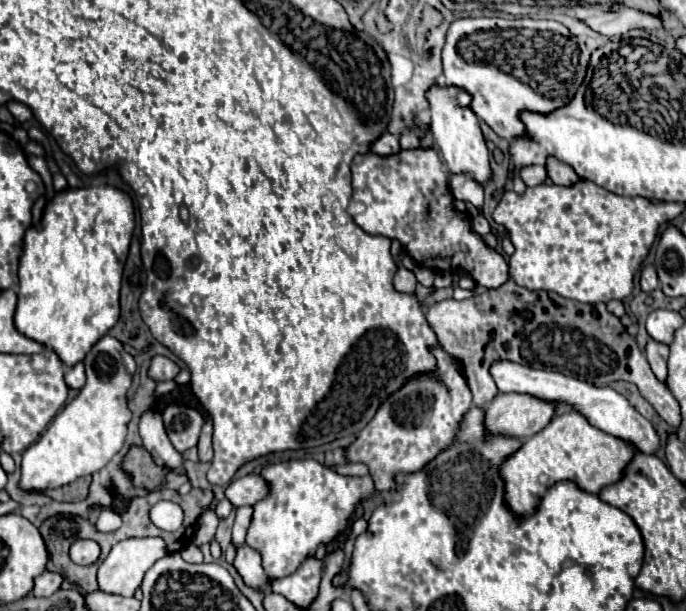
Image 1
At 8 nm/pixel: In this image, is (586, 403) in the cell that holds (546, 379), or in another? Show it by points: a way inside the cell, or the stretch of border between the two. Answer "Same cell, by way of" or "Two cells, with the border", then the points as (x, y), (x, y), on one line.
Same cell, by way of (565, 392)

